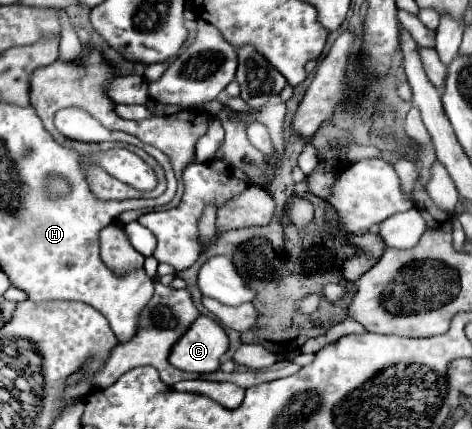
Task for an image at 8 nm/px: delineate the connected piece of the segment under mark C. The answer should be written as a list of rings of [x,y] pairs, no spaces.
[[[199,316],[171,348],[169,362],[187,372],[207,374],[219,368],[219,358],[227,352],[229,338],[211,318]]]

